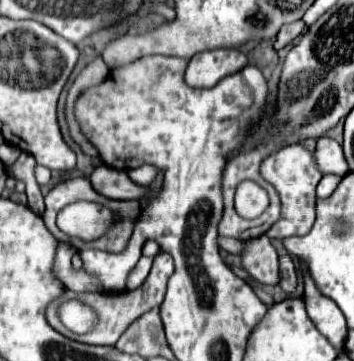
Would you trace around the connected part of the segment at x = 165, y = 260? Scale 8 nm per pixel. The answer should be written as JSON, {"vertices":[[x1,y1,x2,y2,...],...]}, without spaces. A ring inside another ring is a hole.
{"vertices":[[158,254,158,256,154,258,154,266,152,266,150,276,146,278,146,282,144,282,140,288,136,288,136,290,126,290,126,292,122,292,122,294,118,294,118,296,100,294,100,292,82,292,82,294,76,294,76,292,66,290,58,300,54,300,54,302,48,304,48,308,46,308,46,320,48,320,48,324,50,324,56,332,64,334,64,336,70,338,70,340,84,342,84,344,114,344,114,342,122,336,122,332,128,328,128,324,132,324,134,320,138,320,138,316,150,312,150,308,156,308,156,306,160,306,160,304,164,302,166,284,168,284,168,278,172,276,172,272,174,272,172,256,170,256,170,254],[68,298,78,298,78,300,82,300,82,302,88,302,88,304,98,312,100,322,98,322,98,326,96,326,90,334,82,334,82,336,72,334,70,330,66,330,66,328,58,322,56,308,58,308,60,302,64,302,64,300,68,300]]}

